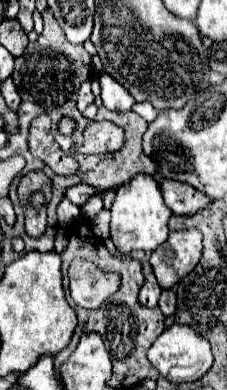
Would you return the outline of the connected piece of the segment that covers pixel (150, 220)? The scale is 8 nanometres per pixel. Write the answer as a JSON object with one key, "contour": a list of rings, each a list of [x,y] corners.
{"contour":[[[136,174],[130,182],[122,184],[116,192],[116,200],[110,210],[112,210],[110,238],[120,254],[130,254],[134,250],[154,252],[156,246],[166,242],[168,220],[172,212],[162,200],[160,182],[152,174]]]}

